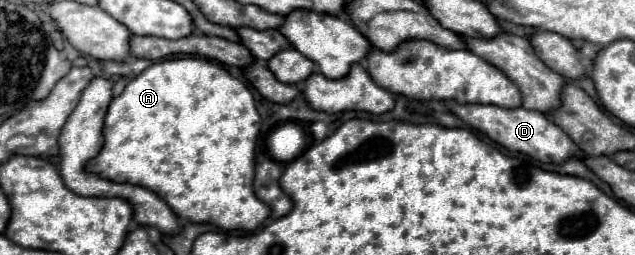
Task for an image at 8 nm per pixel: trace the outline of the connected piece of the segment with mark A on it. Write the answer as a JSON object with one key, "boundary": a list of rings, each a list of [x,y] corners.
{"boundary":[[[184,57],[184,59],[168,59],[168,61],[160,61],[150,65],[146,71],[142,71],[138,77],[134,77],[126,89],[122,91],[122,95],[114,97],[106,119],[104,119],[104,147],[102,151],[90,159],[86,163],[86,171],[94,173],[102,179],[110,179],[114,183],[130,183],[130,185],[138,185],[138,187],[146,187],[152,193],[156,193],[180,219],[192,221],[192,223],[210,223],[216,225],[224,231],[244,231],[244,233],[252,233],[256,231],[264,219],[270,215],[270,209],[266,203],[258,201],[252,189],[252,179],[254,179],[254,147],[256,147],[256,137],[260,133],[260,115],[256,115],[256,105],[254,105],[254,97],[248,91],[248,87],[232,77],[222,65],[210,61],[210,59],[198,59],[198,57]]]}

